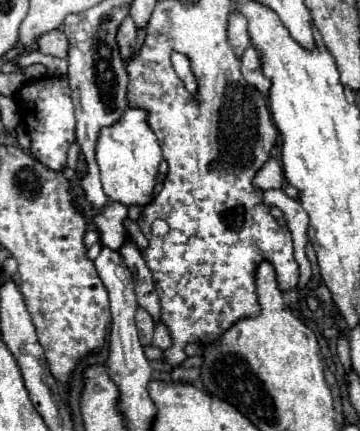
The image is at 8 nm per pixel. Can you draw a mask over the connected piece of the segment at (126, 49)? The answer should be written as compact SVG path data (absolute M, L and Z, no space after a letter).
M130 16L124 18L124 22L120 24L118 32L116 32L116 42L120 46L120 56L122 60L128 60L134 48L134 20Z

